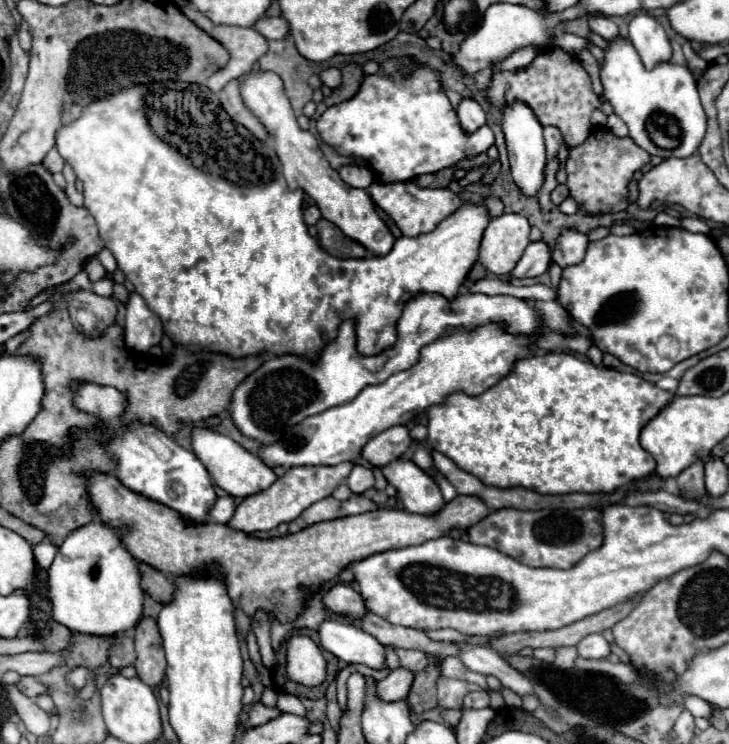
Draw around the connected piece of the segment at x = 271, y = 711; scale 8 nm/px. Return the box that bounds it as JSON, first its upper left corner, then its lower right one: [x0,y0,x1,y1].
[244,703,280,727]

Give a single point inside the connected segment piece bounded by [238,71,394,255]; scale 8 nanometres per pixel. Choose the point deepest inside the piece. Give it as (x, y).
(351, 209)

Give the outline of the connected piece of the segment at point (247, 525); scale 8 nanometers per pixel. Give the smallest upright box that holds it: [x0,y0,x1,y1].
[230,461,354,533]

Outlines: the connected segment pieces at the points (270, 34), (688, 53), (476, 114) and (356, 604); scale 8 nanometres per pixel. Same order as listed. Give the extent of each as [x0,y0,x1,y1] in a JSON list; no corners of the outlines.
[[252,17,288,39],[682,41,708,77],[456,97,486,131],[322,583,366,615]]

